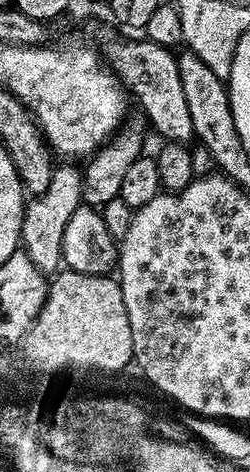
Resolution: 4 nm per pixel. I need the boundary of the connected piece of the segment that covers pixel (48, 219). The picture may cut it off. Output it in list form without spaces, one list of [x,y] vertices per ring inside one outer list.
[[[75,164],[56,165],[45,192],[34,195],[23,207],[21,220],[21,249],[37,264],[45,275],[51,276],[63,266],[61,240],[65,240],[65,224],[73,217],[73,212],[83,202],[83,170]]]

